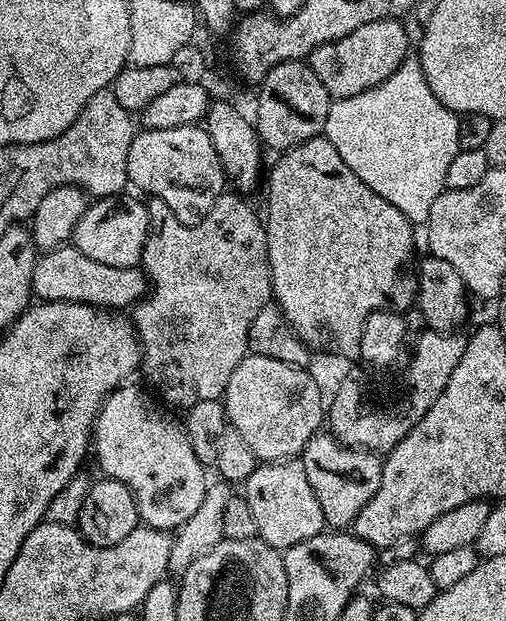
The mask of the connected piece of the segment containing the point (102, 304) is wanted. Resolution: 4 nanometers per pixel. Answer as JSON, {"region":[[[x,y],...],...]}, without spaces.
{"region":[[[72,245],[56,247],[38,258],[33,270],[33,293],[43,303],[87,303],[102,309],[129,309],[147,295],[147,280],[140,266],[116,267],[91,261]]]}

